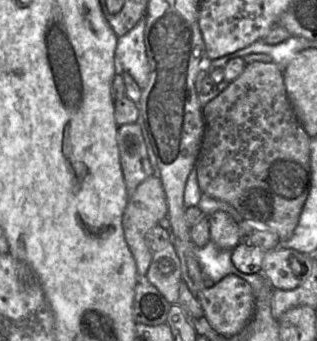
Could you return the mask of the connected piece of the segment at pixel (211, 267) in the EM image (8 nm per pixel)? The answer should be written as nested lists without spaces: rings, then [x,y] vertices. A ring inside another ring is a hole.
[[[212,241],[207,243],[204,247],[198,247],[195,244],[191,246],[191,252],[194,254],[197,259],[201,270],[215,283],[217,284],[223,278],[229,275],[236,275],[241,278],[241,274],[247,276],[249,274],[245,274],[240,272],[231,261],[232,250],[221,249]]]

